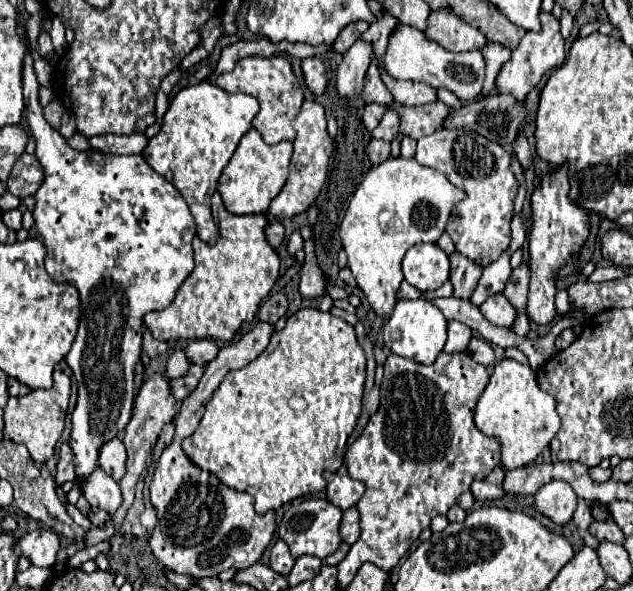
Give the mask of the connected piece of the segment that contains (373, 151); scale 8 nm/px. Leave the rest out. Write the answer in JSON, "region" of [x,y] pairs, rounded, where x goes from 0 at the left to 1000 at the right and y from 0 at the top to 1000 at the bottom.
{"region":[[[586,237],[580,247],[580,261],[589,281],[618,267],[618,244],[611,237]]]}

